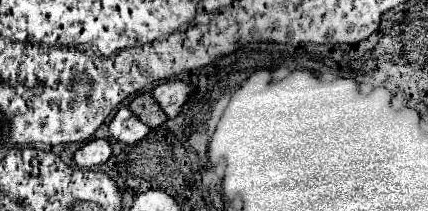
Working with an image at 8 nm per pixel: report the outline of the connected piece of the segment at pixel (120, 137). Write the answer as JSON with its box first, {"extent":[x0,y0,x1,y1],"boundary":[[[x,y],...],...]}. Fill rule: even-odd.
{"extent":[108,106,150,144],"boundary":[[[122,106],[108,124],[108,134],[122,144],[134,144],[150,132],[150,126],[142,124],[126,106]]]}

